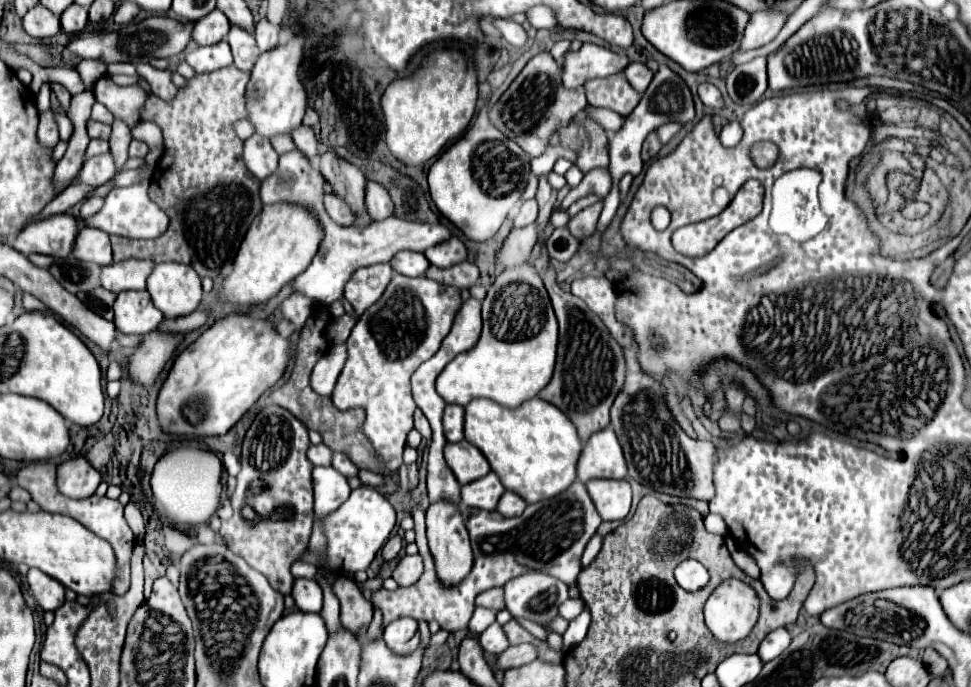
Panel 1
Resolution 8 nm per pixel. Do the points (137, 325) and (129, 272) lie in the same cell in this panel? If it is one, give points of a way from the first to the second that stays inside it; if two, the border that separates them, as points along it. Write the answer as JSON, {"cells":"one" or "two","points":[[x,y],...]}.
{"cells":"two","points":[[117,294],[121,293],[122,291],[129,290],[147,290]]}

